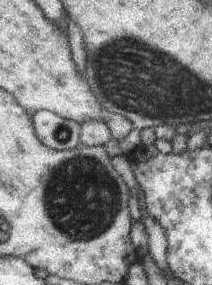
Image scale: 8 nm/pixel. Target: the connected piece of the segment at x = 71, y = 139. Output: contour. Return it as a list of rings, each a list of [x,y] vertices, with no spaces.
[[[41,110],[32,116],[32,121],[41,142],[53,150],[68,151],[82,145],[81,127],[73,120]]]

